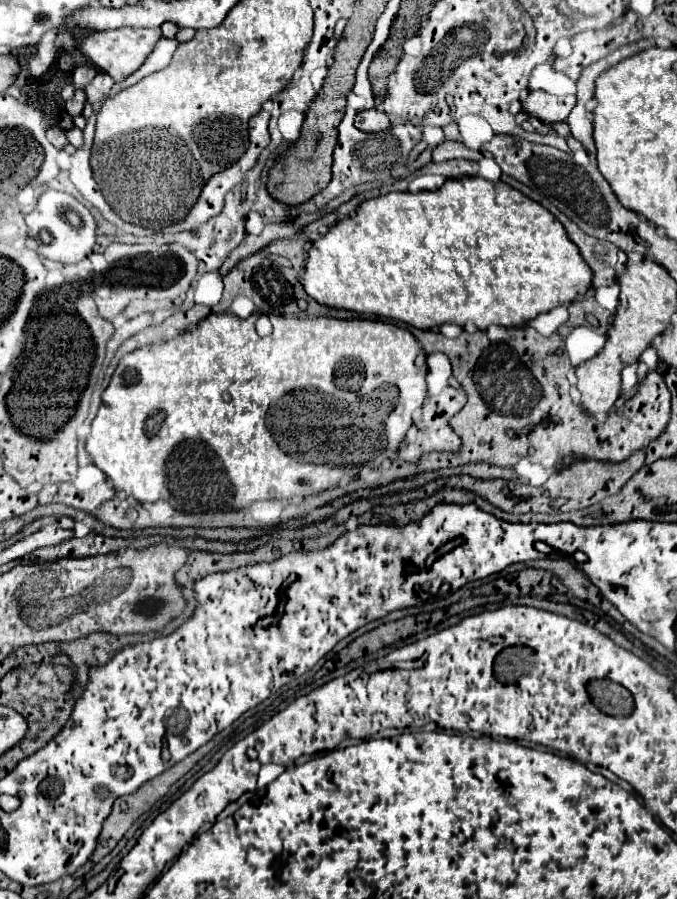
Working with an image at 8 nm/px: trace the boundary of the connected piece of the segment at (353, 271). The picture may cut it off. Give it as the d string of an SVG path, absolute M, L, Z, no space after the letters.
M462 176L446 180L444 186L436 190L424 190L424 192L390 192L372 200L364 200L354 216L348 216L334 224L324 236L312 242L312 248L308 250L308 260L304 264L304 276L300 278L300 284L304 286L306 294L314 298L318 304L326 304L332 308L352 310L360 314L376 314L382 318L402 320L414 328L430 330L434 326L442 326L446 322L454 322L458 326L464 326L468 322L476 324L476 328L486 330L490 324L498 326L524 326L530 320L534 320L538 314L552 310L558 304L570 304L578 294L584 294L592 284L592 270L580 256L578 246L568 238L564 226L538 202L530 200L522 192L514 190L512 186L504 182L490 182L480 176Z

